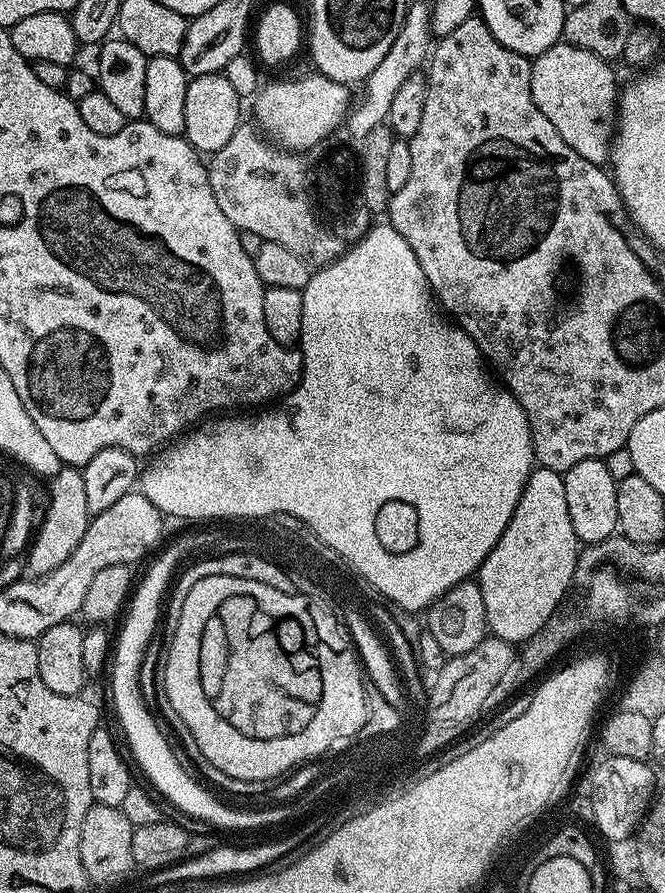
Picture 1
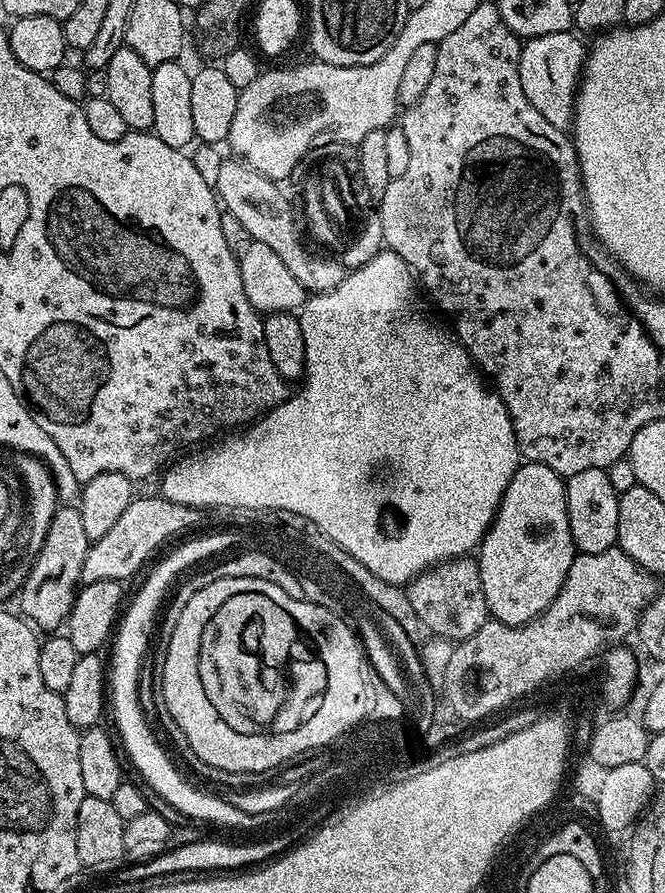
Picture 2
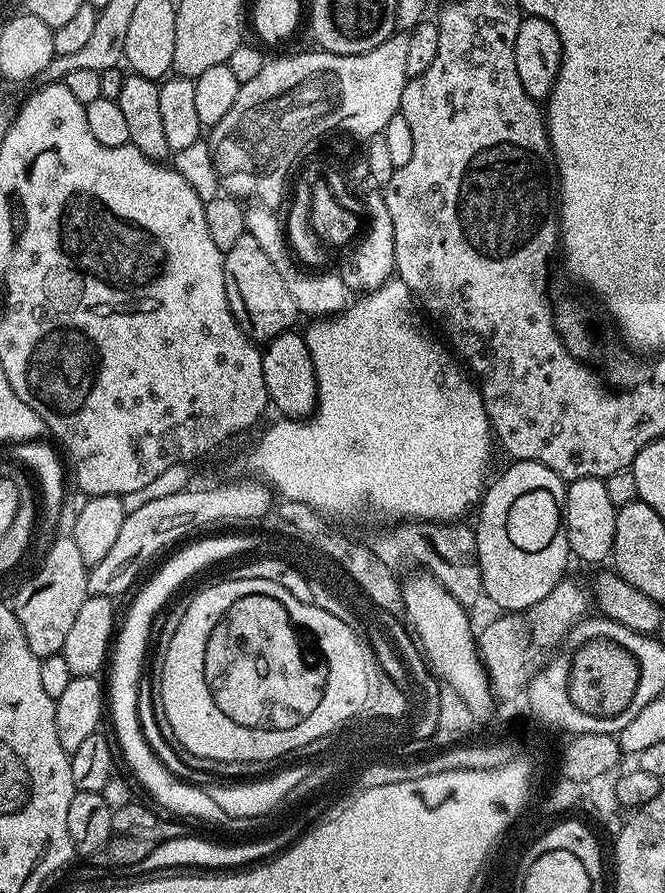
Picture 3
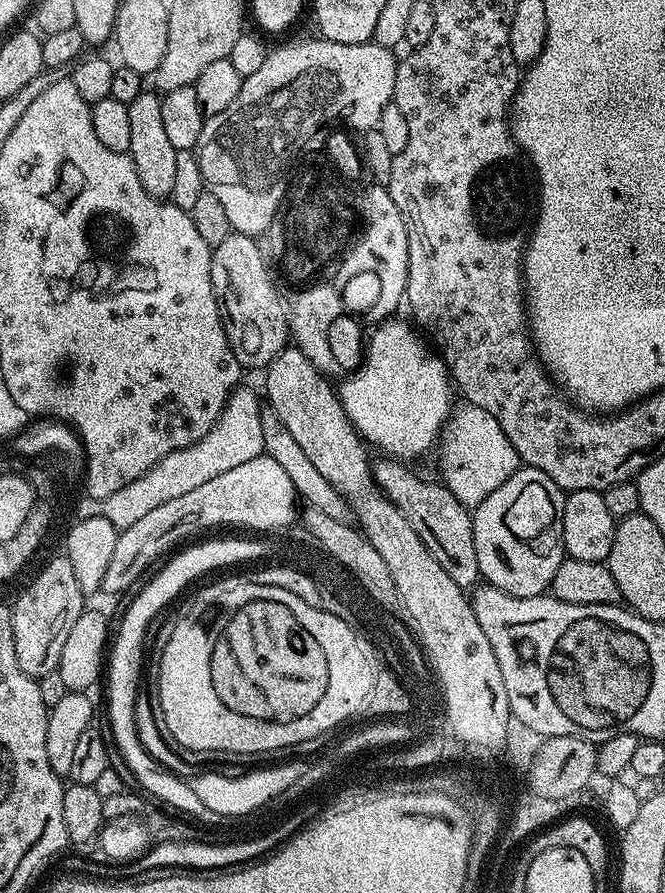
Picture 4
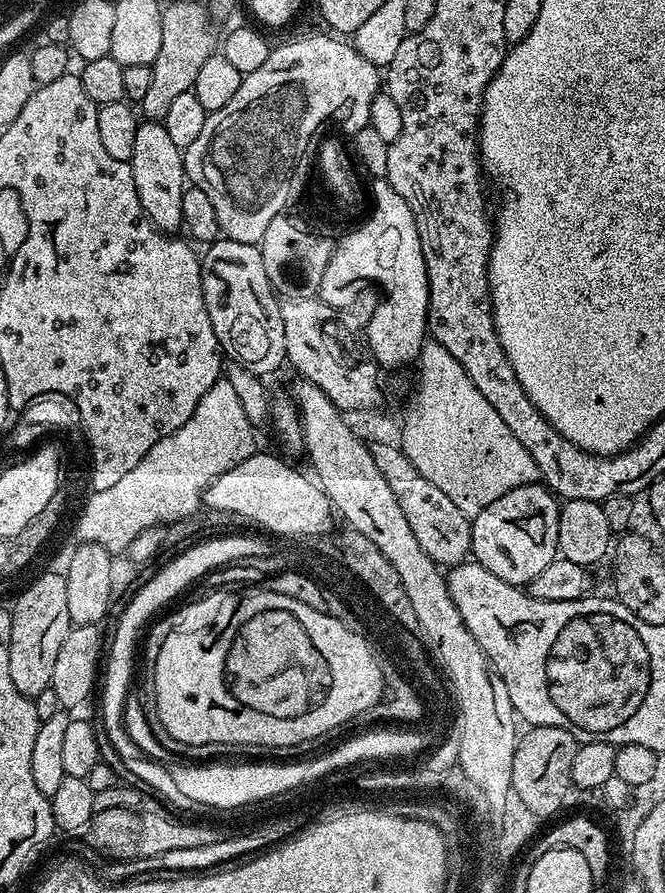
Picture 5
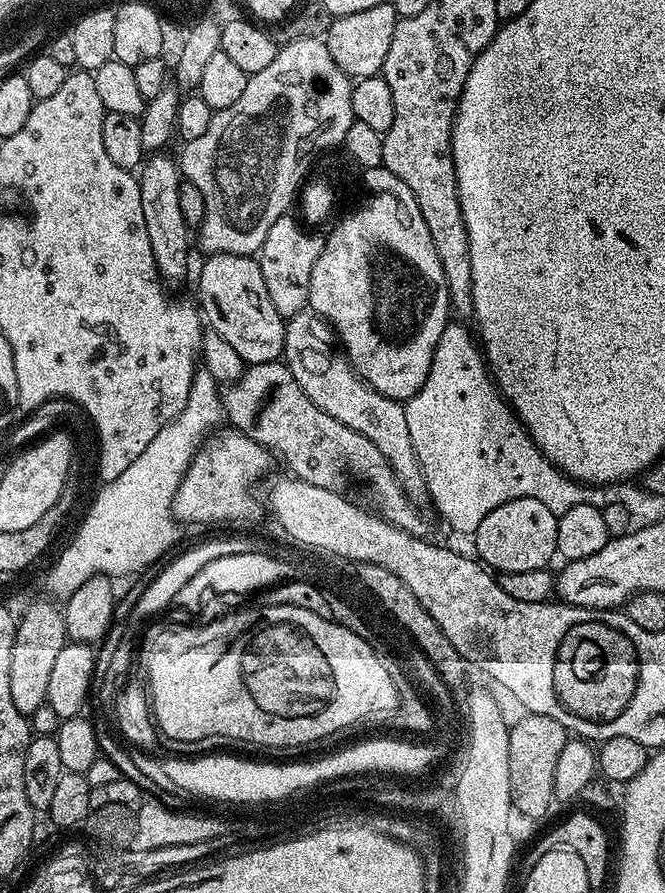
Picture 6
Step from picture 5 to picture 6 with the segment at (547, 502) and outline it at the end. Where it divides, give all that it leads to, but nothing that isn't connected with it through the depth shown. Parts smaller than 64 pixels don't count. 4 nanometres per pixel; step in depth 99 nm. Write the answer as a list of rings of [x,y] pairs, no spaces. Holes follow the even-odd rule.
[[[518,498],[514,502],[506,502],[482,518],[482,526],[478,526],[474,533],[475,555],[497,573],[548,568],[552,556],[554,560],[557,555],[557,519],[554,514],[550,514],[550,510],[546,510],[546,506],[542,506],[542,502],[534,498]]]

